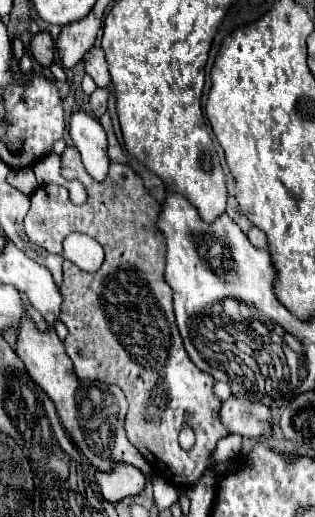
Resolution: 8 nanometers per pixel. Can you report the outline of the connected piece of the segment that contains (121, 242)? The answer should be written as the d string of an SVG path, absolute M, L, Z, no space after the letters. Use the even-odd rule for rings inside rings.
M66 147L64 153L60 155L60 161L62 161L62 171L60 171L62 177L82 181L82 185L88 191L88 203L76 207L70 203L68 191L64 187L40 185L30 197L32 205L24 219L28 239L50 253L62 253L62 241L76 231L92 235L104 247L104 263L96 273L84 273L70 261L64 261L64 283L60 287L64 303L60 321L68 327L68 337L64 341L66 353L72 359L74 371L80 379L112 383L124 391L128 401L126 435L130 443L170 483L180 487L192 487L200 479L200 475L208 469L208 457L214 451L218 439L226 437L228 433L218 417L220 399L212 393L214 379L192 365L174 321L172 289L164 279L166 237L156 227L160 205L146 193L142 179L128 165L110 163L106 179L96 181L84 169L76 147ZM186 411L190 413L190 425L196 431L196 443L190 451L184 451L178 443L178 433Z

